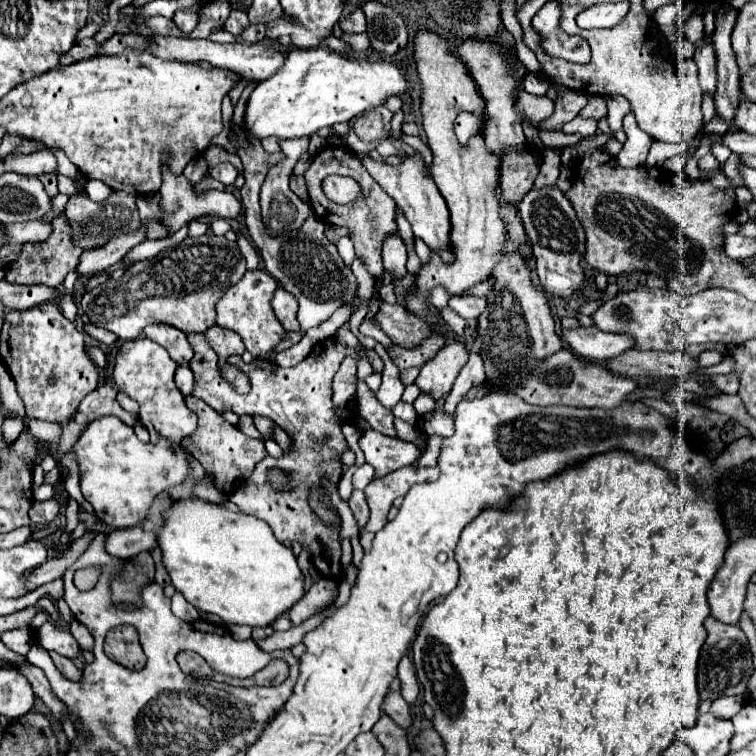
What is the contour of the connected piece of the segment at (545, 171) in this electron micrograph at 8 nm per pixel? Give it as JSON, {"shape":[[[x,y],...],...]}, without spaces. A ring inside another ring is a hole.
{"shape":[[[553,150],[543,152],[543,164],[541,164],[541,170],[535,178],[535,188],[537,190],[547,188],[547,186],[555,186],[557,176],[559,176],[559,164],[561,164],[559,154],[555,154]]]}

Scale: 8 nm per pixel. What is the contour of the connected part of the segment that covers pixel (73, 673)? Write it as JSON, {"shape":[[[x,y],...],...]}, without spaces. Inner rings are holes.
{"shape":[[[51,654],[51,658],[53,658],[53,662],[55,662],[55,666],[63,672],[63,676],[67,678],[67,680],[71,680],[71,682],[79,682],[81,680],[81,676],[83,676],[83,672],[69,660],[69,658],[65,658],[65,656],[59,656],[59,654]]]}

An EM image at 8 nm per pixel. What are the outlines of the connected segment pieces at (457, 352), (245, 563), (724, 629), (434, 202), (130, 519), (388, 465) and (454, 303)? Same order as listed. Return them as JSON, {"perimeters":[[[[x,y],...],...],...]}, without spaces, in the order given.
{"perimeters":[[[[453,342],[439,350],[435,358],[431,358],[417,376],[415,384],[421,392],[427,392],[431,398],[441,400],[451,392],[451,386],[459,374],[459,370],[467,364],[467,348],[463,342]]],[[[179,498],[163,512],[163,528],[157,534],[157,548],[161,550],[161,562],[175,590],[197,610],[217,614],[227,624],[265,628],[303,598],[303,574],[297,558],[291,548],[277,542],[271,528],[255,516],[235,514],[225,506],[201,498]]],[[[713,616],[705,620],[705,628],[709,632],[701,656],[699,656],[699,696],[701,700],[715,700],[721,696],[743,696],[747,692],[747,678],[753,674],[753,662],[751,662],[751,650],[747,636],[739,626],[727,626]]],[[[355,152],[355,156],[359,158],[359,162],[369,170],[369,174],[381,184],[381,188],[397,202],[397,206],[403,210],[403,214],[407,216],[407,220],[411,222],[411,228],[413,228],[413,234],[415,238],[421,238],[431,252],[439,254],[441,256],[441,262],[443,264],[453,264],[455,260],[455,254],[451,250],[451,238],[449,238],[449,232],[451,232],[451,222],[449,222],[449,208],[439,192],[439,188],[435,186],[435,182],[431,178],[427,178],[423,174],[423,170],[427,168],[423,158],[419,154],[413,154],[409,156],[405,162],[397,164],[397,166],[387,166],[383,162],[377,162],[369,168],[369,154],[361,154],[361,152]]],[[[113,416],[89,422],[71,450],[79,464],[79,486],[85,500],[111,528],[131,528],[143,522],[153,498],[187,476],[189,452],[181,444],[175,450],[167,442],[143,444],[131,426]]],[[[365,432],[359,438],[359,446],[365,454],[367,464],[375,468],[375,478],[383,478],[385,474],[409,466],[417,462],[417,458],[423,454],[413,442],[391,438],[385,434],[369,434]]],[[[453,296],[449,306],[465,320],[477,320],[479,314],[485,310],[485,298],[477,296]]]]}

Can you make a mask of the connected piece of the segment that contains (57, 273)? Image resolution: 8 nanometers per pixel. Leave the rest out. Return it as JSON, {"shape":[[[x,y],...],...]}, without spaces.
{"shape":[[[59,216],[51,224],[53,224],[53,234],[45,242],[39,242],[39,250],[35,250],[35,244],[23,244],[23,252],[21,252],[19,260],[13,262],[11,266],[7,266],[7,276],[5,276],[7,282],[13,282],[13,284],[45,284],[45,286],[57,288],[63,284],[65,276],[79,264],[79,256],[83,250],[79,246],[75,246],[67,218]]]}

